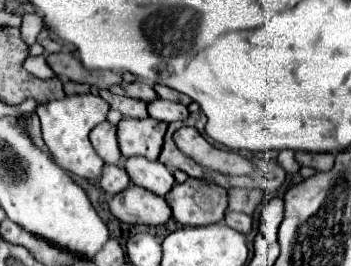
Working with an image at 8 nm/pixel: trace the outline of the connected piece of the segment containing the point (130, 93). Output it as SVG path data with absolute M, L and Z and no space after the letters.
M134 81L134 83L126 83L126 85L112 85L110 91L116 93L116 95L126 95L126 97L142 99L146 103L150 103L150 101L154 101L158 97L156 91L152 89L152 85L142 83L142 81Z

